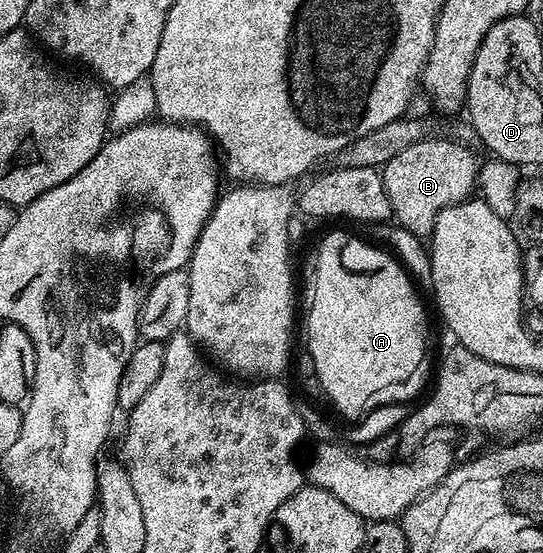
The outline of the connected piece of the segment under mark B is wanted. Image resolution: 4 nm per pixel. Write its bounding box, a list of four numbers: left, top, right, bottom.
[380,138,479,238]

